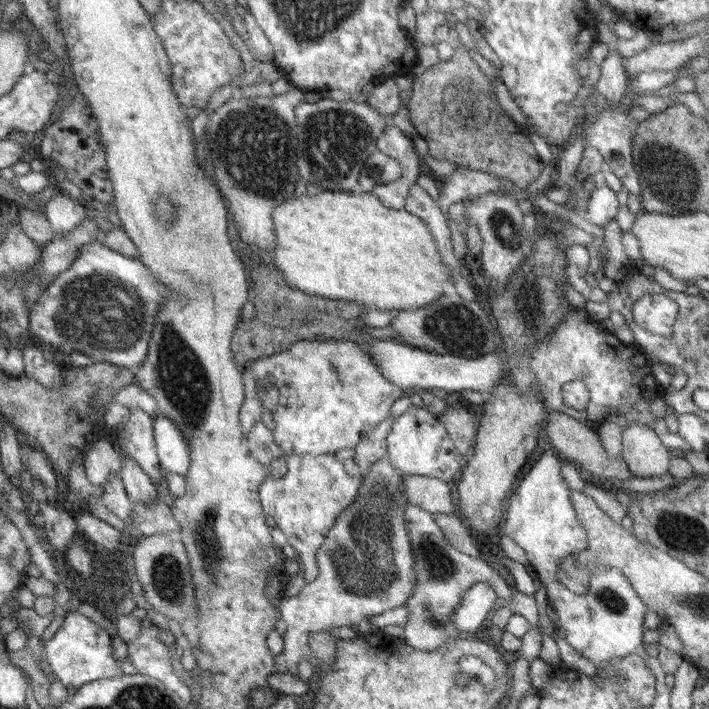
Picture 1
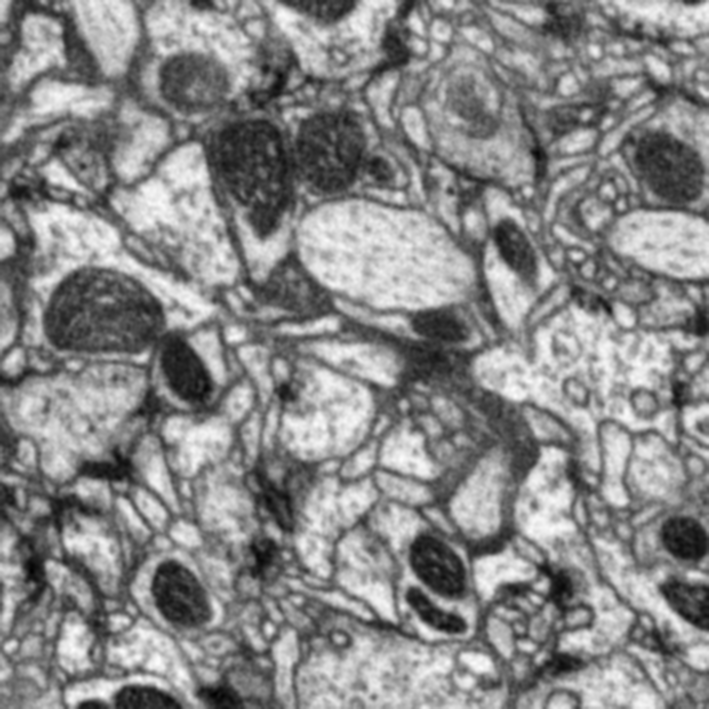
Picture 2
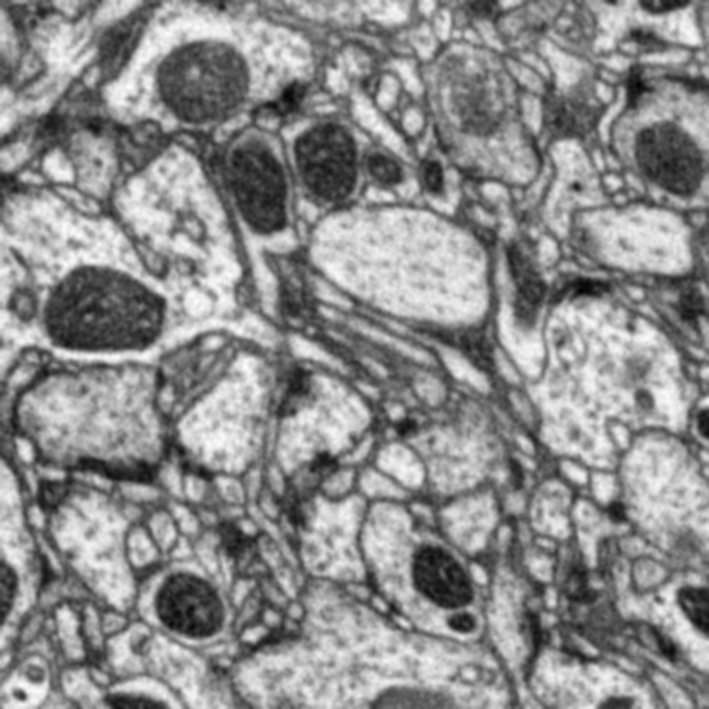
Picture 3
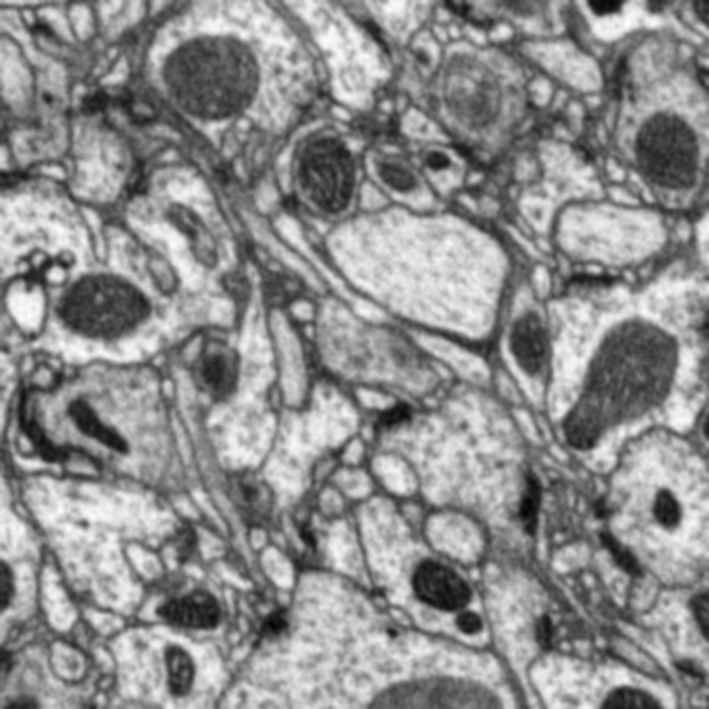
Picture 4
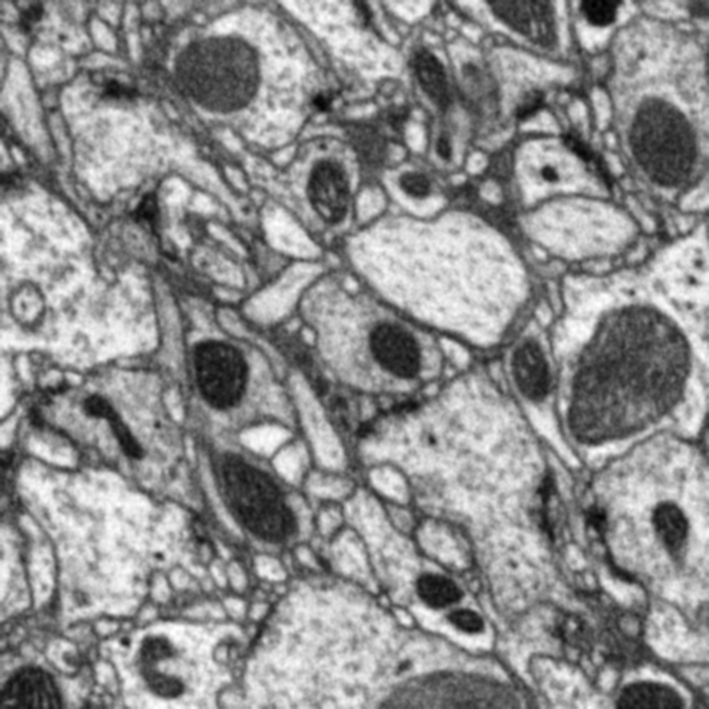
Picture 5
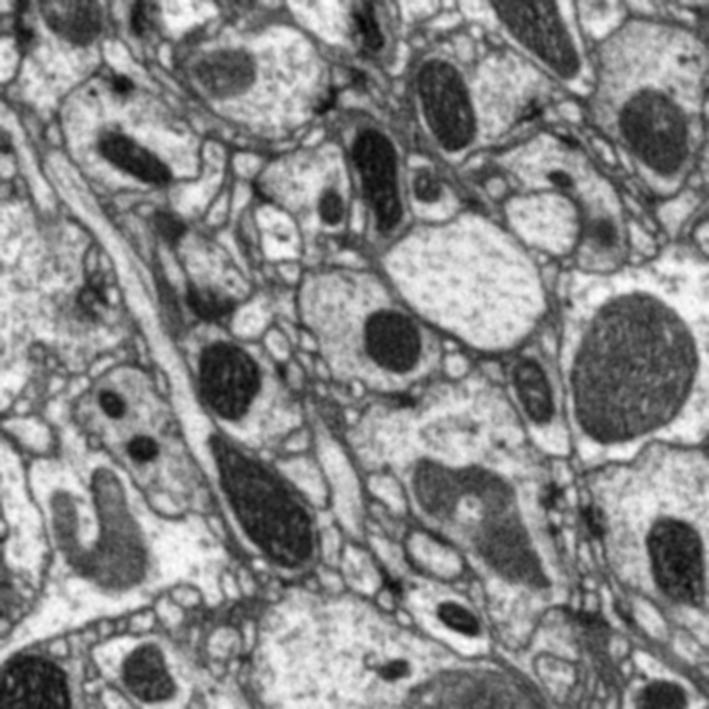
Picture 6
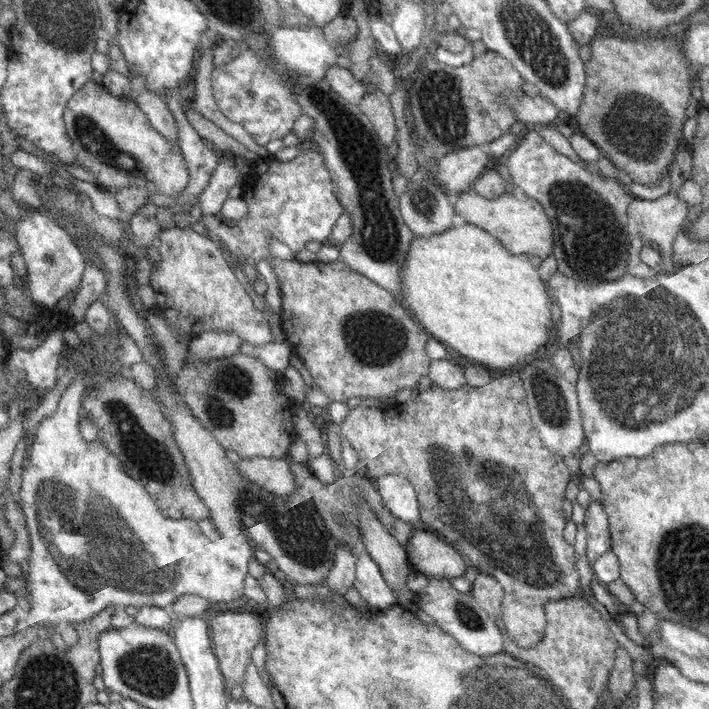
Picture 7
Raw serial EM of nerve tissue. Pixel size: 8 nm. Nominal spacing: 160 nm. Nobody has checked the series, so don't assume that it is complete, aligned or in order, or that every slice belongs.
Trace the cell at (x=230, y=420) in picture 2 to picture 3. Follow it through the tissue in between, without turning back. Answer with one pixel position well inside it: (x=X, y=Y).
(x=224, y=431)

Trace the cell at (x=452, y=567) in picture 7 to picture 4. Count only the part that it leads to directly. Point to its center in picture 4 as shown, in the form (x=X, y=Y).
(x=454, y=534)

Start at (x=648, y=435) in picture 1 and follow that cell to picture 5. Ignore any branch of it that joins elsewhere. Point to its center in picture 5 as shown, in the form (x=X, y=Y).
(x=675, y=526)

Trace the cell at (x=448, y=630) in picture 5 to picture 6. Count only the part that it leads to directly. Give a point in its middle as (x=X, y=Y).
(x=437, y=610)

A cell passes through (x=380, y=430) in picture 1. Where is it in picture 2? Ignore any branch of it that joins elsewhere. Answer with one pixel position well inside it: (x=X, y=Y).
(x=363, y=463)

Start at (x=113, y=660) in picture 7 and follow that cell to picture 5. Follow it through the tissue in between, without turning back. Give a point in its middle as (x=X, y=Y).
(x=167, y=673)

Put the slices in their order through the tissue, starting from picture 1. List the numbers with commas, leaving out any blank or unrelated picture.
1, 2, 3, 4, 5, 6, 7

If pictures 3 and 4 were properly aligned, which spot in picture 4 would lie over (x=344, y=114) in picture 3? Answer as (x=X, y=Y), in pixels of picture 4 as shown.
(x=344, y=114)

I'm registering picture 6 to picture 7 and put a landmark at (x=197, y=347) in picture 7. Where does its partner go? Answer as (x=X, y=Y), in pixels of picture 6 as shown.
(x=208, y=341)

